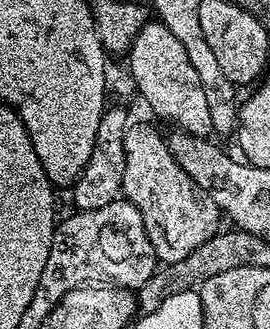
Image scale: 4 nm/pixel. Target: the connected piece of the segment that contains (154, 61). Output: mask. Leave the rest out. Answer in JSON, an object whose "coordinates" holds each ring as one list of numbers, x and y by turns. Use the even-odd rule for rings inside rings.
{"coordinates":[[151,21,139,33,127,52,129,71,133,74,133,83,145,103,161,119,166,119,172,126,192,135,213,135,211,112,207,106,203,85,199,85,199,76,191,66,183,45,167,25,159,21]]}

